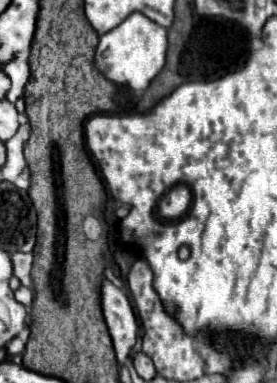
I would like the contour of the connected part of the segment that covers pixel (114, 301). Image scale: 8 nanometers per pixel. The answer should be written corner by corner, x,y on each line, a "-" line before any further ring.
108,280
102,284
102,308
114,342
114,350
116,354
120,354
120,364
124,366
130,360
132,346
136,344
138,337
138,322
134,310
128,296

